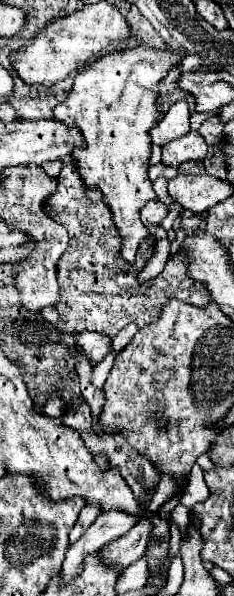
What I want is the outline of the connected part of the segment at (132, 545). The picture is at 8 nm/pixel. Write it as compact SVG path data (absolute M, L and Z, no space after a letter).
M143 517L131 531L127 531L127 535L103 547L101 551L103 561L117 563L121 569L129 567L133 561L137 561L145 553L147 541L151 539L151 531L153 531L151 519Z

